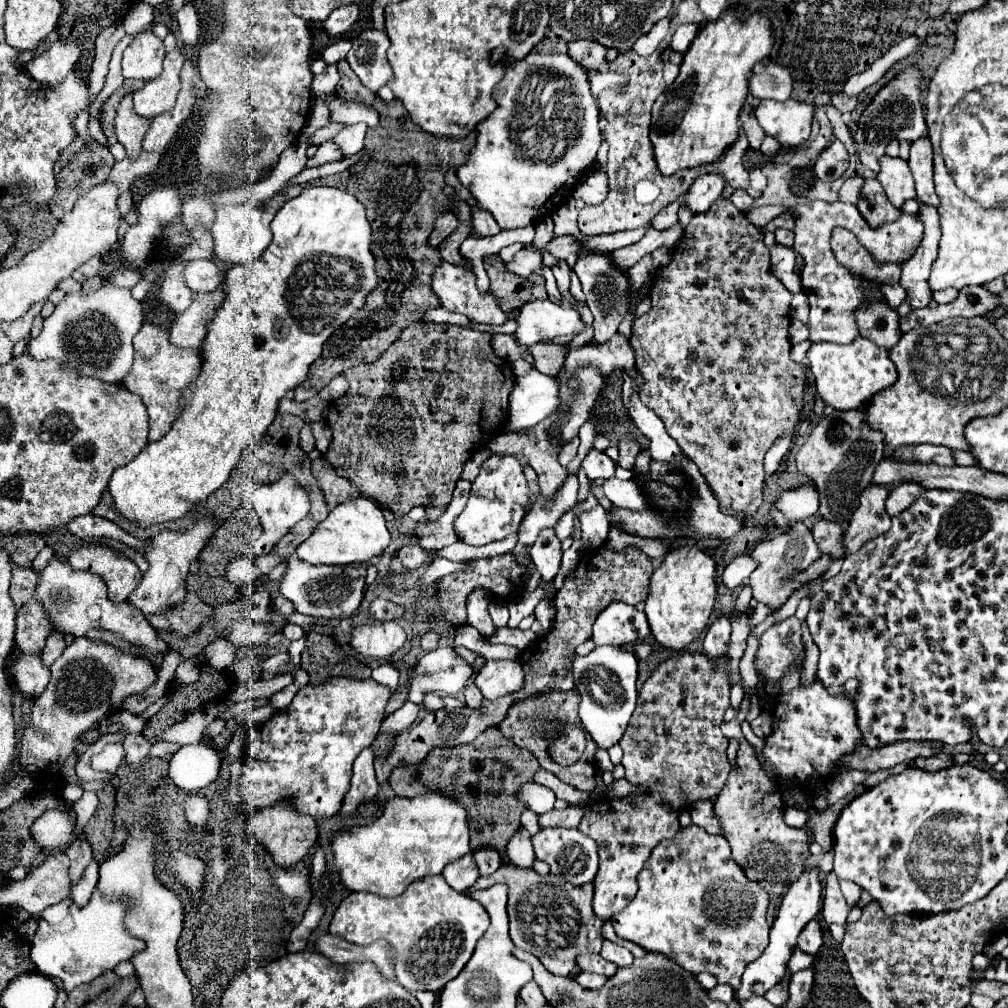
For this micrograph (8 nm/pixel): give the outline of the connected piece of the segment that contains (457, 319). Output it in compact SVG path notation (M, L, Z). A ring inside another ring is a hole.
M442 307L438 309L430 309L426 315L424 315L424 321L426 323L454 323L454 325L468 325L470 319L464 319L464 315L456 315L452 311L444 311Z

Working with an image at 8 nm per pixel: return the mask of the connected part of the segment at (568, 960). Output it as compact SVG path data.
M502 863L500 869L488 877L478 877L468 891L488 889L496 883L508 885L508 919L510 919L510 939L516 947L534 953L540 963L552 975L568 977L576 967L574 957L580 953L600 953L602 947L602 925L592 911L594 887L592 883L584 883L580 887L562 881L554 875L538 875L534 869L522 869L510 863Z

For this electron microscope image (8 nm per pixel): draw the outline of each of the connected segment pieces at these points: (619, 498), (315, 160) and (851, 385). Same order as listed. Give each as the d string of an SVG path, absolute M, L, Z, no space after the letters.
M613 477L606 481L602 489L604 489L604 495L618 507L626 507L632 511L646 509L644 495L634 479L620 480Z
M326 141L318 147L316 155L312 159L308 159L308 167L318 167L318 165L324 165L324 163L332 163L332 161L338 161L340 159L340 151L338 147L332 143L332 141Z
M858 337L850 345L834 345L826 341L812 343L808 351L808 361L816 377L818 395L824 399L826 405L832 405L836 411L858 409L882 389L888 389L890 385L894 385L898 379L896 365L892 363L888 349L878 347L876 343L864 337Z

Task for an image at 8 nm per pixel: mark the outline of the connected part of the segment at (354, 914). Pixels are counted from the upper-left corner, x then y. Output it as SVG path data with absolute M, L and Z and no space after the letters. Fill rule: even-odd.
M432 875L412 883L394 899L380 899L366 891L350 893L336 909L330 933L356 945L384 939L396 951L394 971L398 983L408 991L438 993L464 969L488 925L490 917L478 901L454 891L442 875Z

